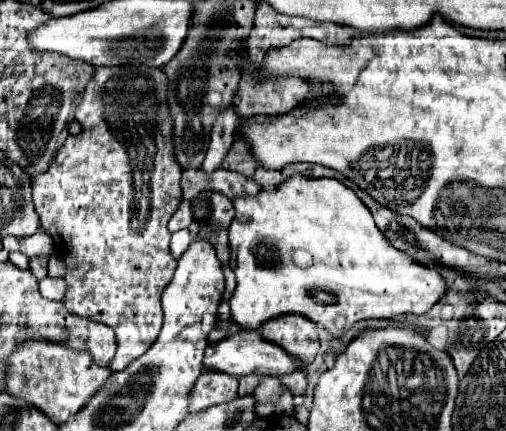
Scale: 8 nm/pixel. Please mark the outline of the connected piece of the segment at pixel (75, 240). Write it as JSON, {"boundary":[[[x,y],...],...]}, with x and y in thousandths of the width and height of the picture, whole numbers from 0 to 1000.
{"boundary":[[[194,158],[150,255],[162,311],[138,316],[99,381],[99,394],[63,422],[63,464],[79,506],[79,529],[103,548],[115,594],[130,608],[130,682],[119,701],[146,733],[194,742],[225,761],[233,798],[217,840],[217,858],[225,863],[245,858],[312,784],[320,761],[316,687],[348,626],[328,520],[360,469],[360,385],[344,357],[344,292],[328,227],[328,195],[332,181],[320,158]]]}

